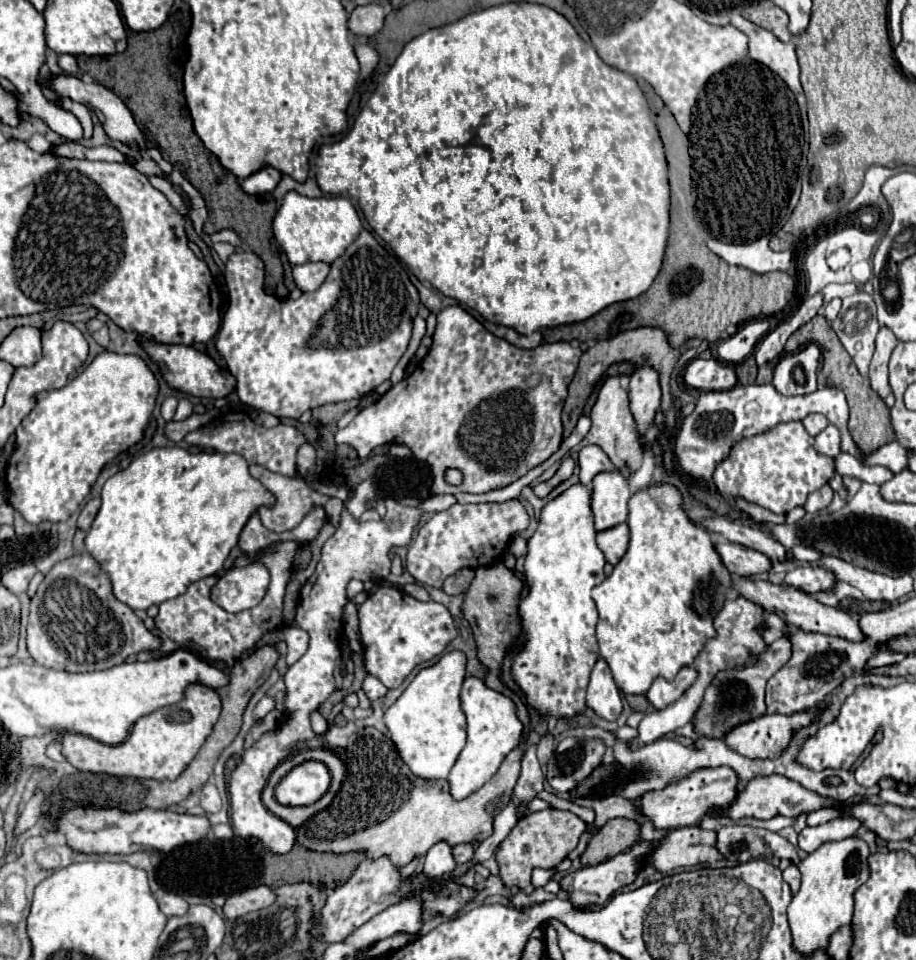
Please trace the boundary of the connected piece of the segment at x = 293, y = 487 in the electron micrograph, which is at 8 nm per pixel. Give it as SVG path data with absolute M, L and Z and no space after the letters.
M251 465L251 475L253 475L255 479L259 479L259 481L277 497L277 503L275 503L273 509L267 509L267 507L261 507L261 509L259 509L261 523L263 523L267 529L275 531L275 533L283 533L283 531L295 529L295 527L303 521L303 517L305 517L313 507L323 507L323 505L329 501L329 495L323 495L323 493L311 489L301 475L297 475L297 477L291 479L291 477L283 477L281 473L273 473L273 471L269 471L269 469L263 469L261 465Z

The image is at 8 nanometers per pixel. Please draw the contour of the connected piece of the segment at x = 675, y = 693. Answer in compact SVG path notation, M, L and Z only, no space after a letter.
M683 667L675 675L675 679L667 681L665 677L657 677L647 691L647 699L655 709L665 709L673 705L697 679L697 671L693 667Z

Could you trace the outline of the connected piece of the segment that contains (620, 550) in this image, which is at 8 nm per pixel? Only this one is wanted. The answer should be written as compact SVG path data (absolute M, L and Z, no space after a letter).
M619 523L611 529L597 533L597 545L605 553L605 559L611 565L617 565L619 559L625 555L629 545L629 527L627 523Z

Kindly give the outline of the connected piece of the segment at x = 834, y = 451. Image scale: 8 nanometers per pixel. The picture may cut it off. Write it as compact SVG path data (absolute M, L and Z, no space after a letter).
M827 425L827 429L815 437L815 449L829 457L837 457L841 453L839 443L839 429L835 425Z

